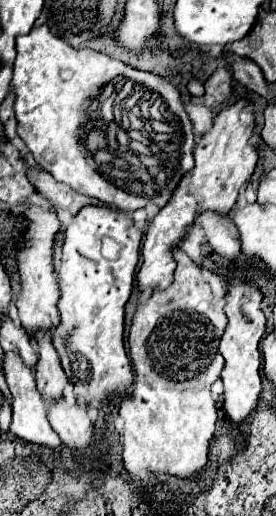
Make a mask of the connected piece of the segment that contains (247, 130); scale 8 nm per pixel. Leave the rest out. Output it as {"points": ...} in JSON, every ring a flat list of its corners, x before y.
{"points":[[238,99,232,107,222,109,214,117,214,127,194,147,194,159,196,159,194,169,182,177,172,199,168,201,166,207,160,209,160,213,154,217,152,225,144,235,142,267,136,275,140,291,166,289,172,283,172,273,176,269,174,249,178,249,180,243,186,239,188,231,196,225,196,217,202,211,214,211,218,215,230,213,242,185,250,181,258,161,258,151,256,147,250,145,252,133,254,133,252,105,244,99]]}

